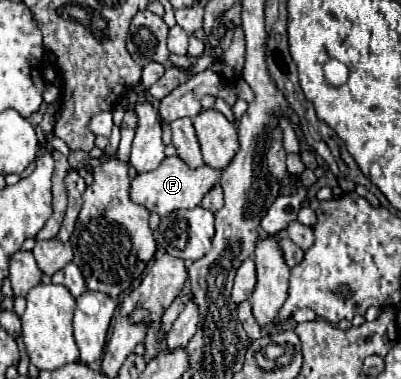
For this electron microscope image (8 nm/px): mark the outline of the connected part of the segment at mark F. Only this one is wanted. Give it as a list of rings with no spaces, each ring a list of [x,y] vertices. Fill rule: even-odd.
[[[165,157],[163,163],[147,173],[137,173],[131,179],[131,201],[135,205],[141,205],[145,209],[149,209],[151,213],[157,213],[159,217],[169,215],[171,211],[177,209],[193,209],[201,203],[203,195],[219,181],[221,171],[211,169],[207,165],[199,167],[199,169],[189,169],[179,157]]]

